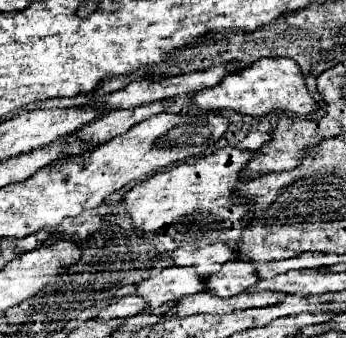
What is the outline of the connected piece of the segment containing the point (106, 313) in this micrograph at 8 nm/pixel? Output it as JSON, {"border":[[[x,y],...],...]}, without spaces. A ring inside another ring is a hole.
{"border":[[[127,295],[117,299],[115,303],[103,307],[97,319],[115,319],[115,317],[133,317],[145,309],[145,301],[137,295]]]}

